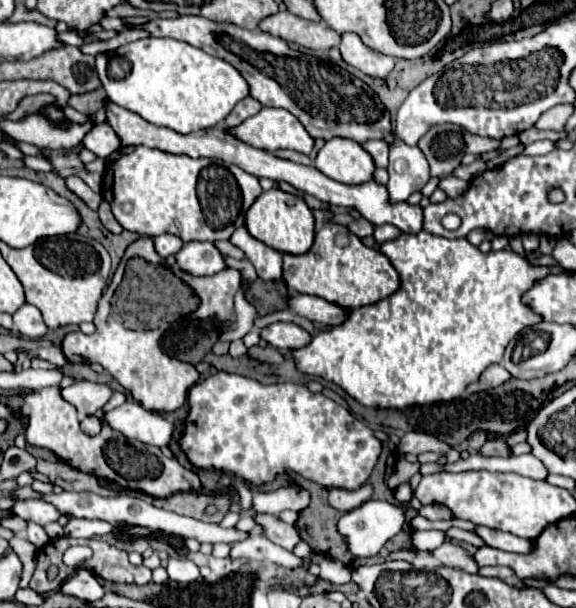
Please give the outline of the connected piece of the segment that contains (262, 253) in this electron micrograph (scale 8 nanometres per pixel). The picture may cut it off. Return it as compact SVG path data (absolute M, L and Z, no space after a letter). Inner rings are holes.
M246 226L238 228L230 242L234 246L238 246L240 250L244 250L246 258L252 262L252 266L258 272L258 278L262 280L280 280L282 276L282 254L270 246L266 246L264 242L256 240Z

